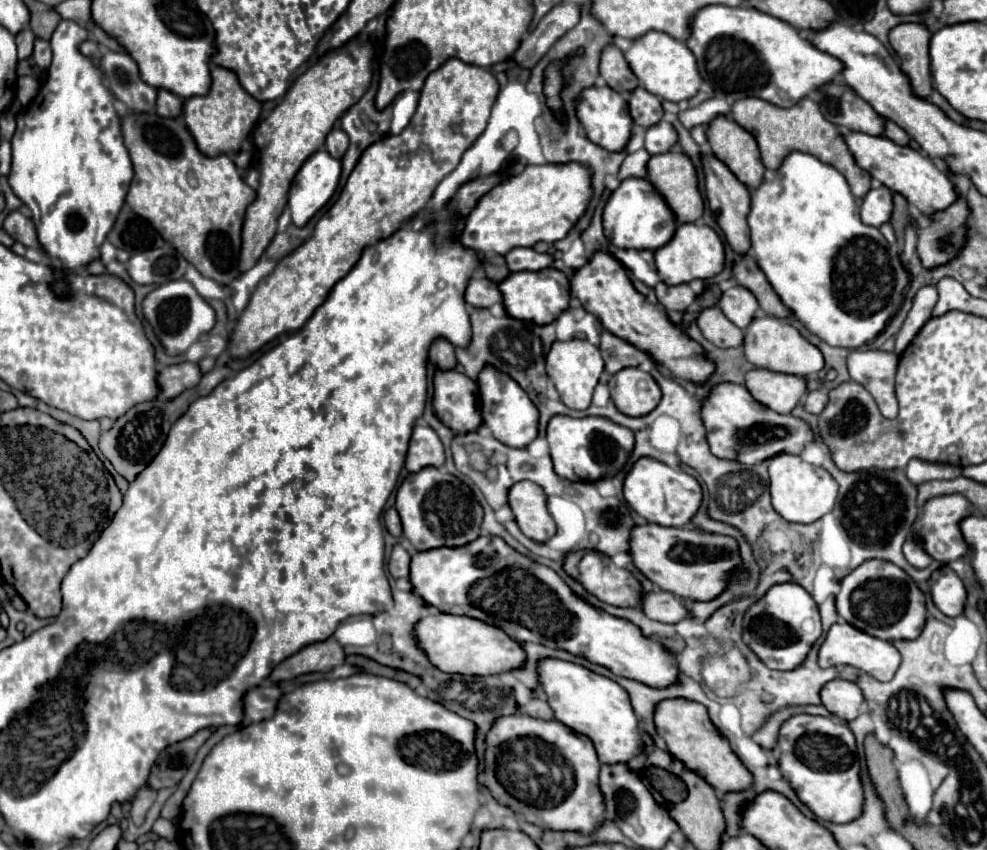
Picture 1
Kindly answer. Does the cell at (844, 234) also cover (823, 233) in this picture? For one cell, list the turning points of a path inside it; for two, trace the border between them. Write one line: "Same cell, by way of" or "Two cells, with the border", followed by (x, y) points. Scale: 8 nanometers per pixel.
Same cell, by way of (835, 228)

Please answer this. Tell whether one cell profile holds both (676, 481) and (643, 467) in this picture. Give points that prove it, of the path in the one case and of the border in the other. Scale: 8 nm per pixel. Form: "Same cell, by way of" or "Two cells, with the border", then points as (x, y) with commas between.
Same cell, by way of (677, 478)

